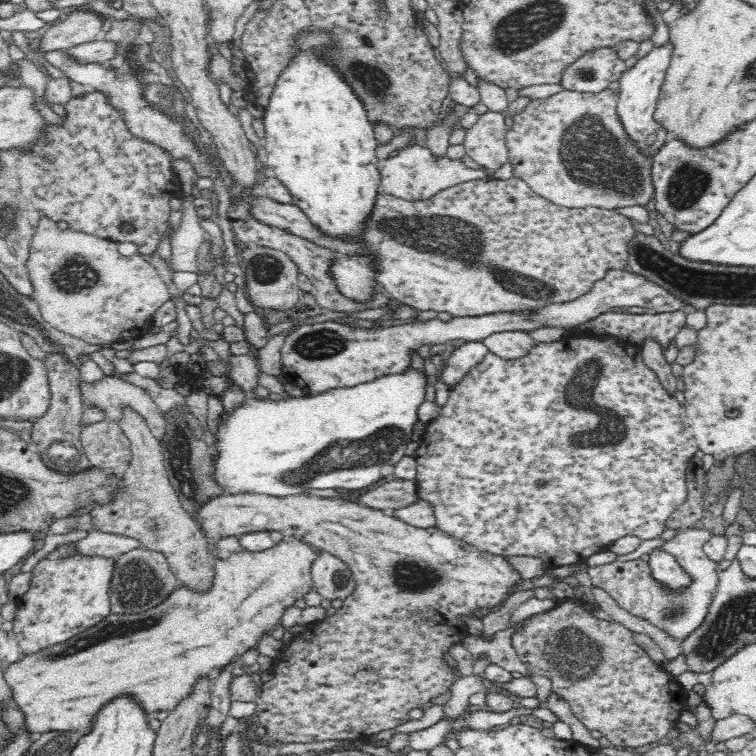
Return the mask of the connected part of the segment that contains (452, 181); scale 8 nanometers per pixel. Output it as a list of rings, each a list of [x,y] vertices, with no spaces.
[[[418,143],[404,146],[392,158],[379,160],[378,170],[380,175],[378,193],[386,193],[407,201],[430,200],[451,186],[471,180],[485,179],[483,170],[469,168],[461,159],[450,158],[447,154],[444,154],[442,158],[435,156],[430,147]]]

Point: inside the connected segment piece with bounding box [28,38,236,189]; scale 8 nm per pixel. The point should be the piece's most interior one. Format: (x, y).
(175, 134)

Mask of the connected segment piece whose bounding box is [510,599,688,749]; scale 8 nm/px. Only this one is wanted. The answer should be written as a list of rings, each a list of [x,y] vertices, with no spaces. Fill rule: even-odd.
[[[557,599],[557,606],[552,610],[526,615],[522,621],[521,630],[510,638],[519,659],[533,674],[551,679],[552,691],[570,704],[574,716],[588,730],[598,730],[619,748],[636,749],[655,745],[678,722],[688,690],[680,687],[664,668],[656,666],[635,642],[632,630],[620,622],[598,619],[573,599]]]

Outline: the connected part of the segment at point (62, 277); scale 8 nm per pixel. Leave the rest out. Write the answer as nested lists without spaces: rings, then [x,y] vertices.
[[[46,215],[39,218],[29,246],[26,268],[33,286],[32,299],[39,306],[41,315],[47,323],[92,345],[112,343],[118,338],[134,339],[149,332],[151,314],[170,300],[168,286],[162,281],[156,268],[144,260],[138,252],[124,256],[118,251],[118,245],[116,241],[82,233],[81,230],[70,228],[62,230],[56,221]]]

